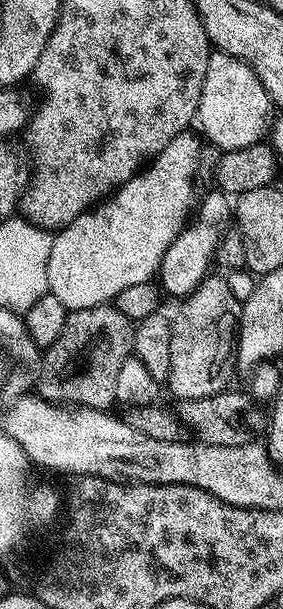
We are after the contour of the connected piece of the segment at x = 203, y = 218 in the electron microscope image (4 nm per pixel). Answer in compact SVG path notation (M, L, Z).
M208 189L203 192L204 196L199 196L198 202L194 207L194 214L191 216L190 222L181 231L180 236L176 238L170 245L170 249L164 254L164 260L160 262L160 270L158 272L158 282L165 292L168 291L172 295L180 295L186 297L196 288L203 279L209 274L210 268L214 263L214 254L217 244L224 238L229 230L230 224L234 219L234 203L228 195L219 189Z

